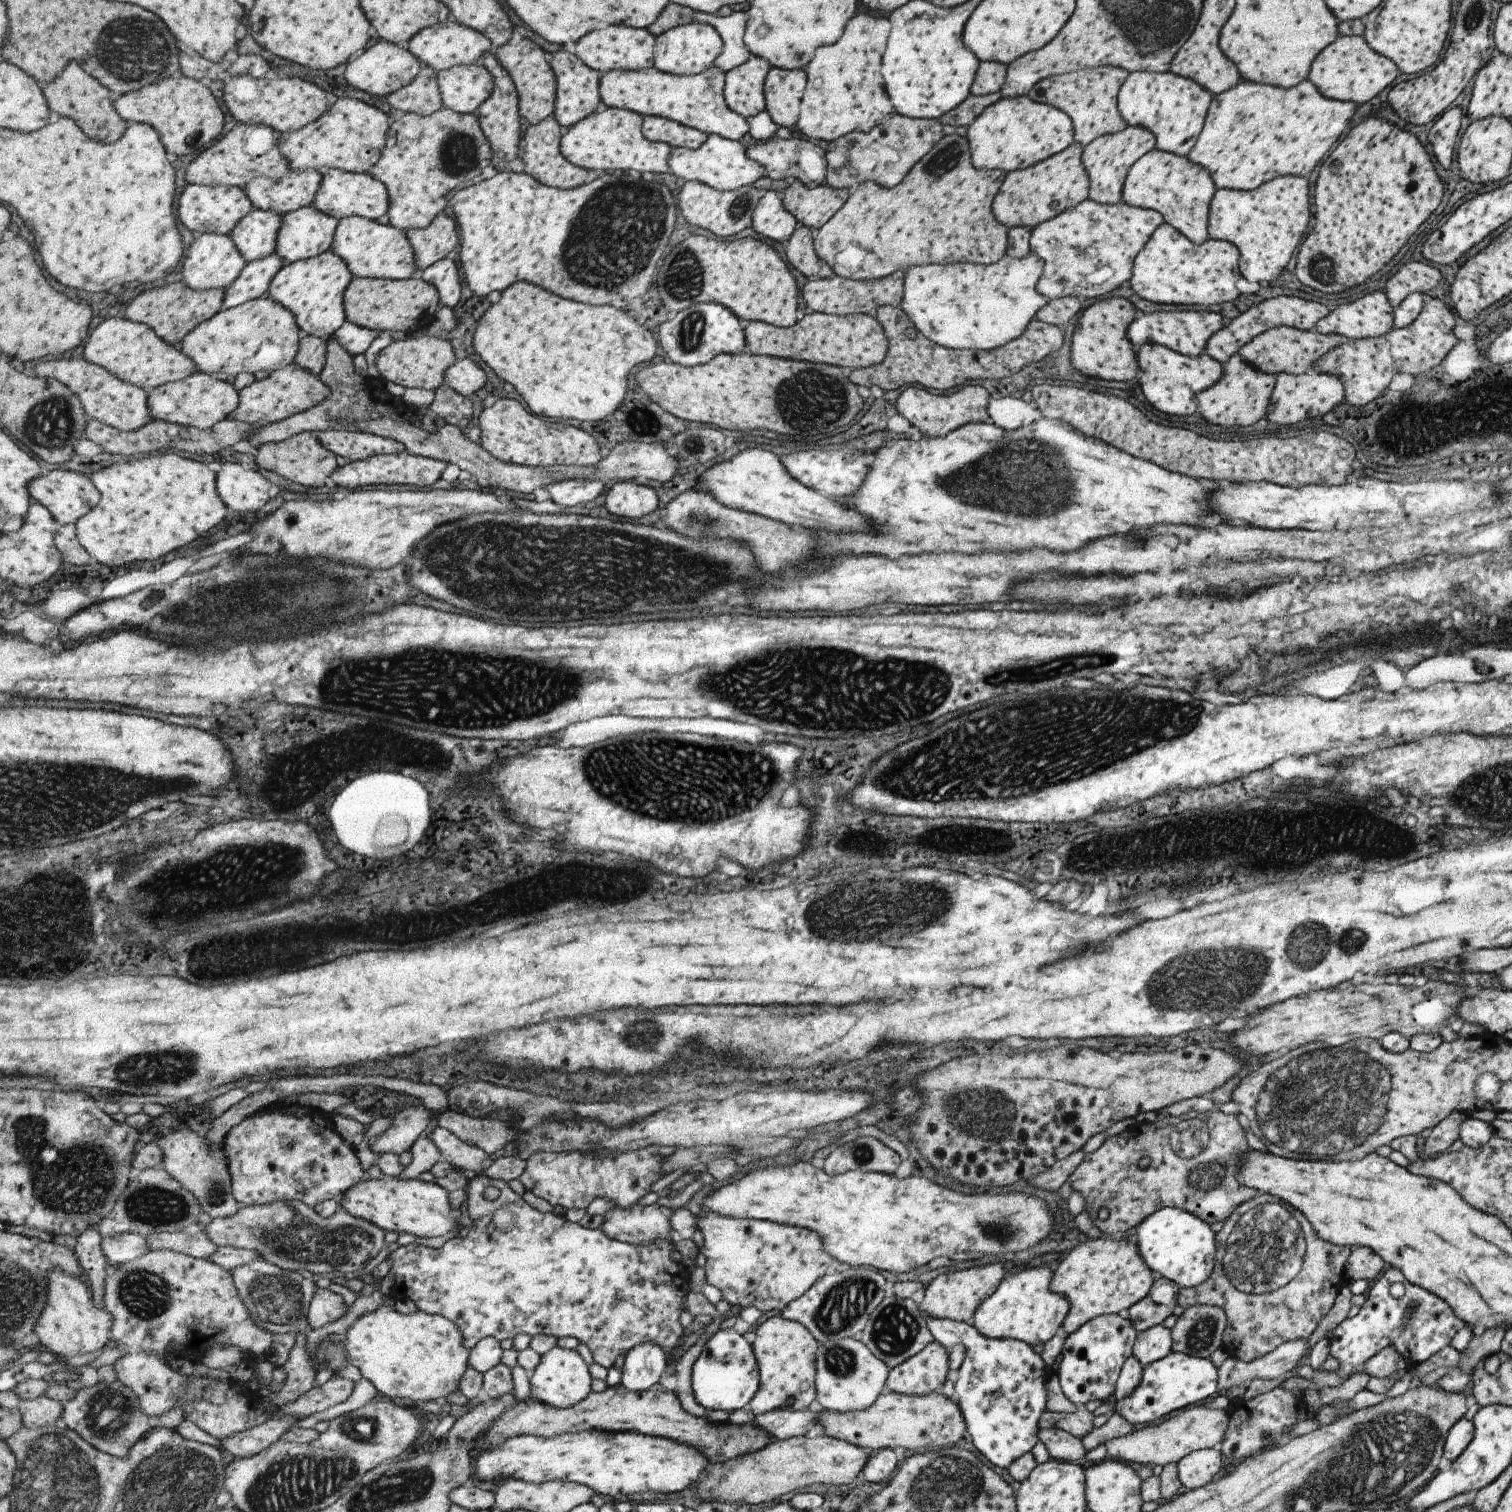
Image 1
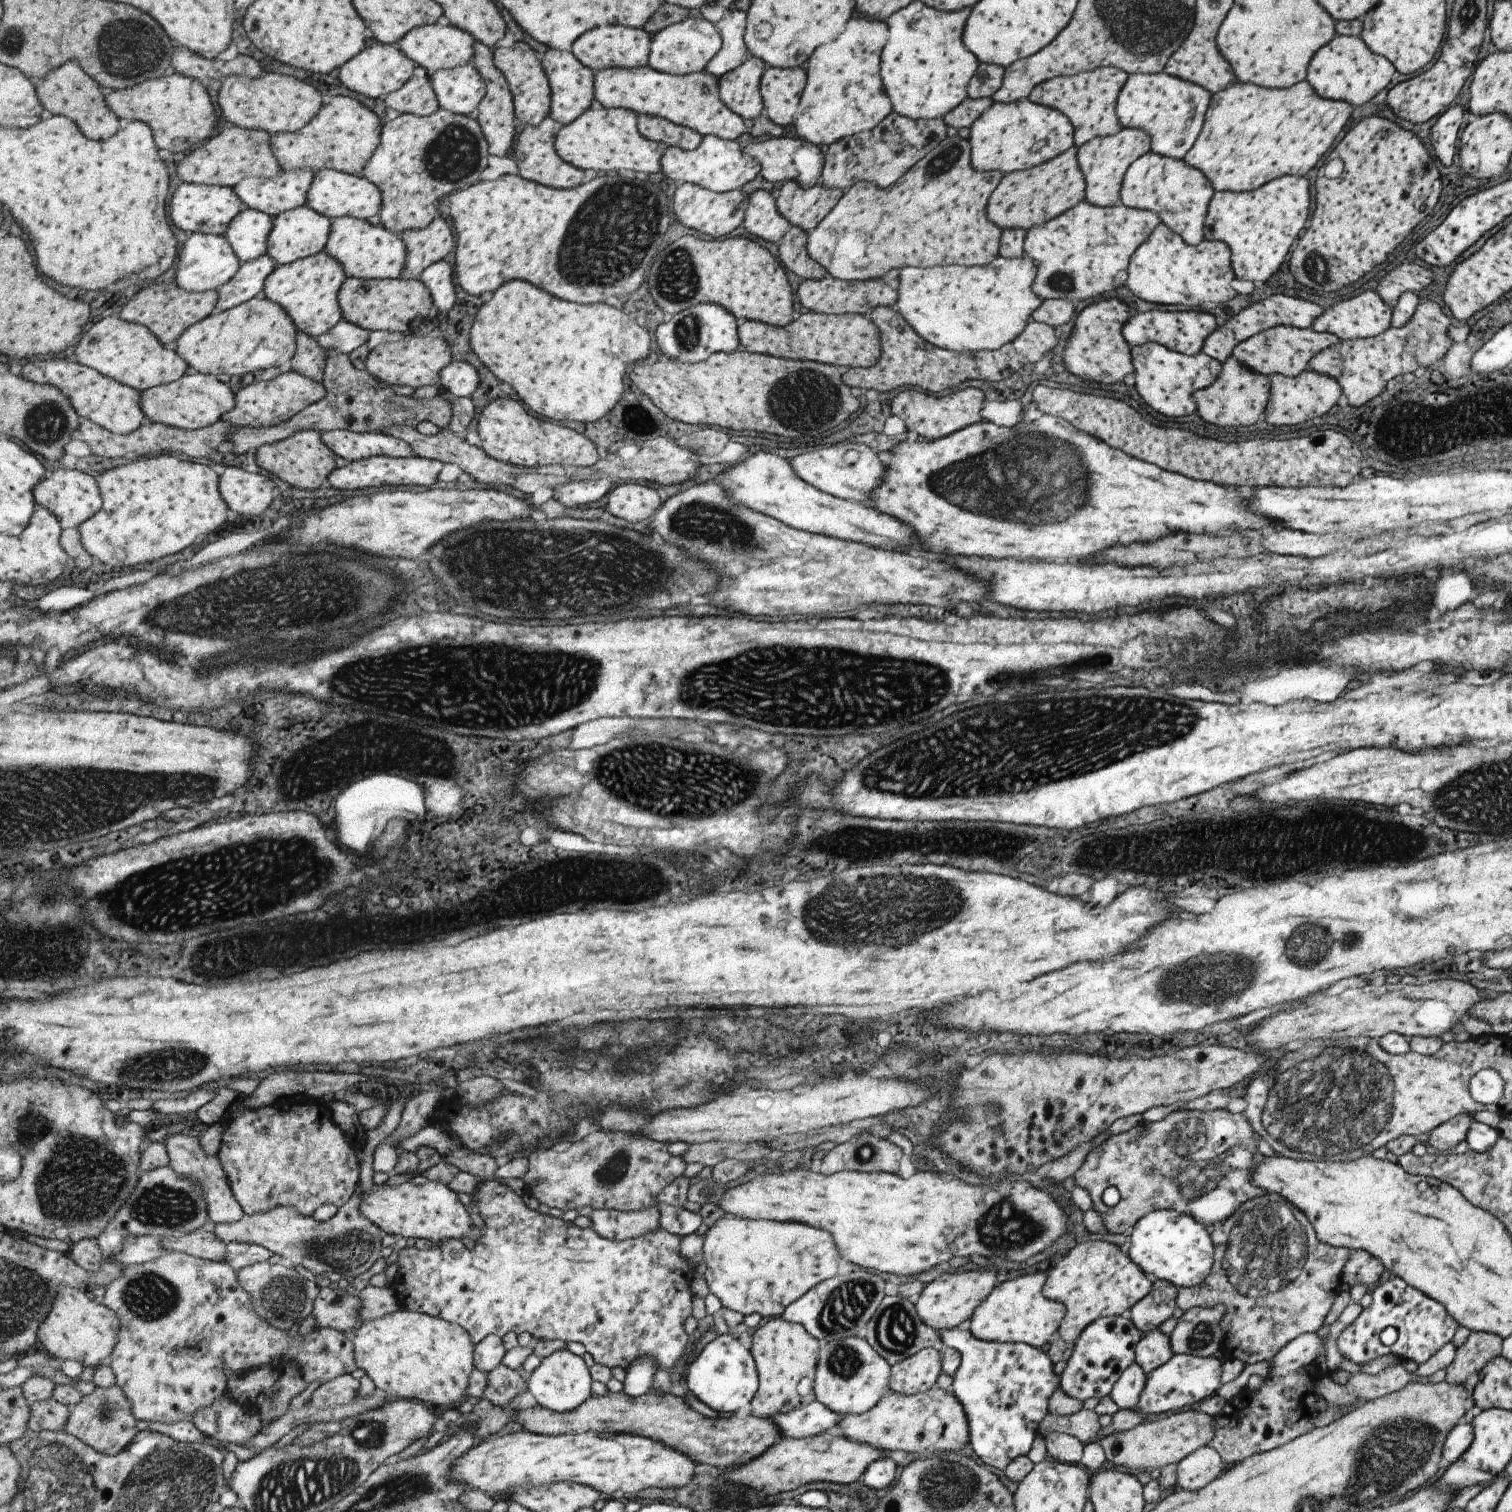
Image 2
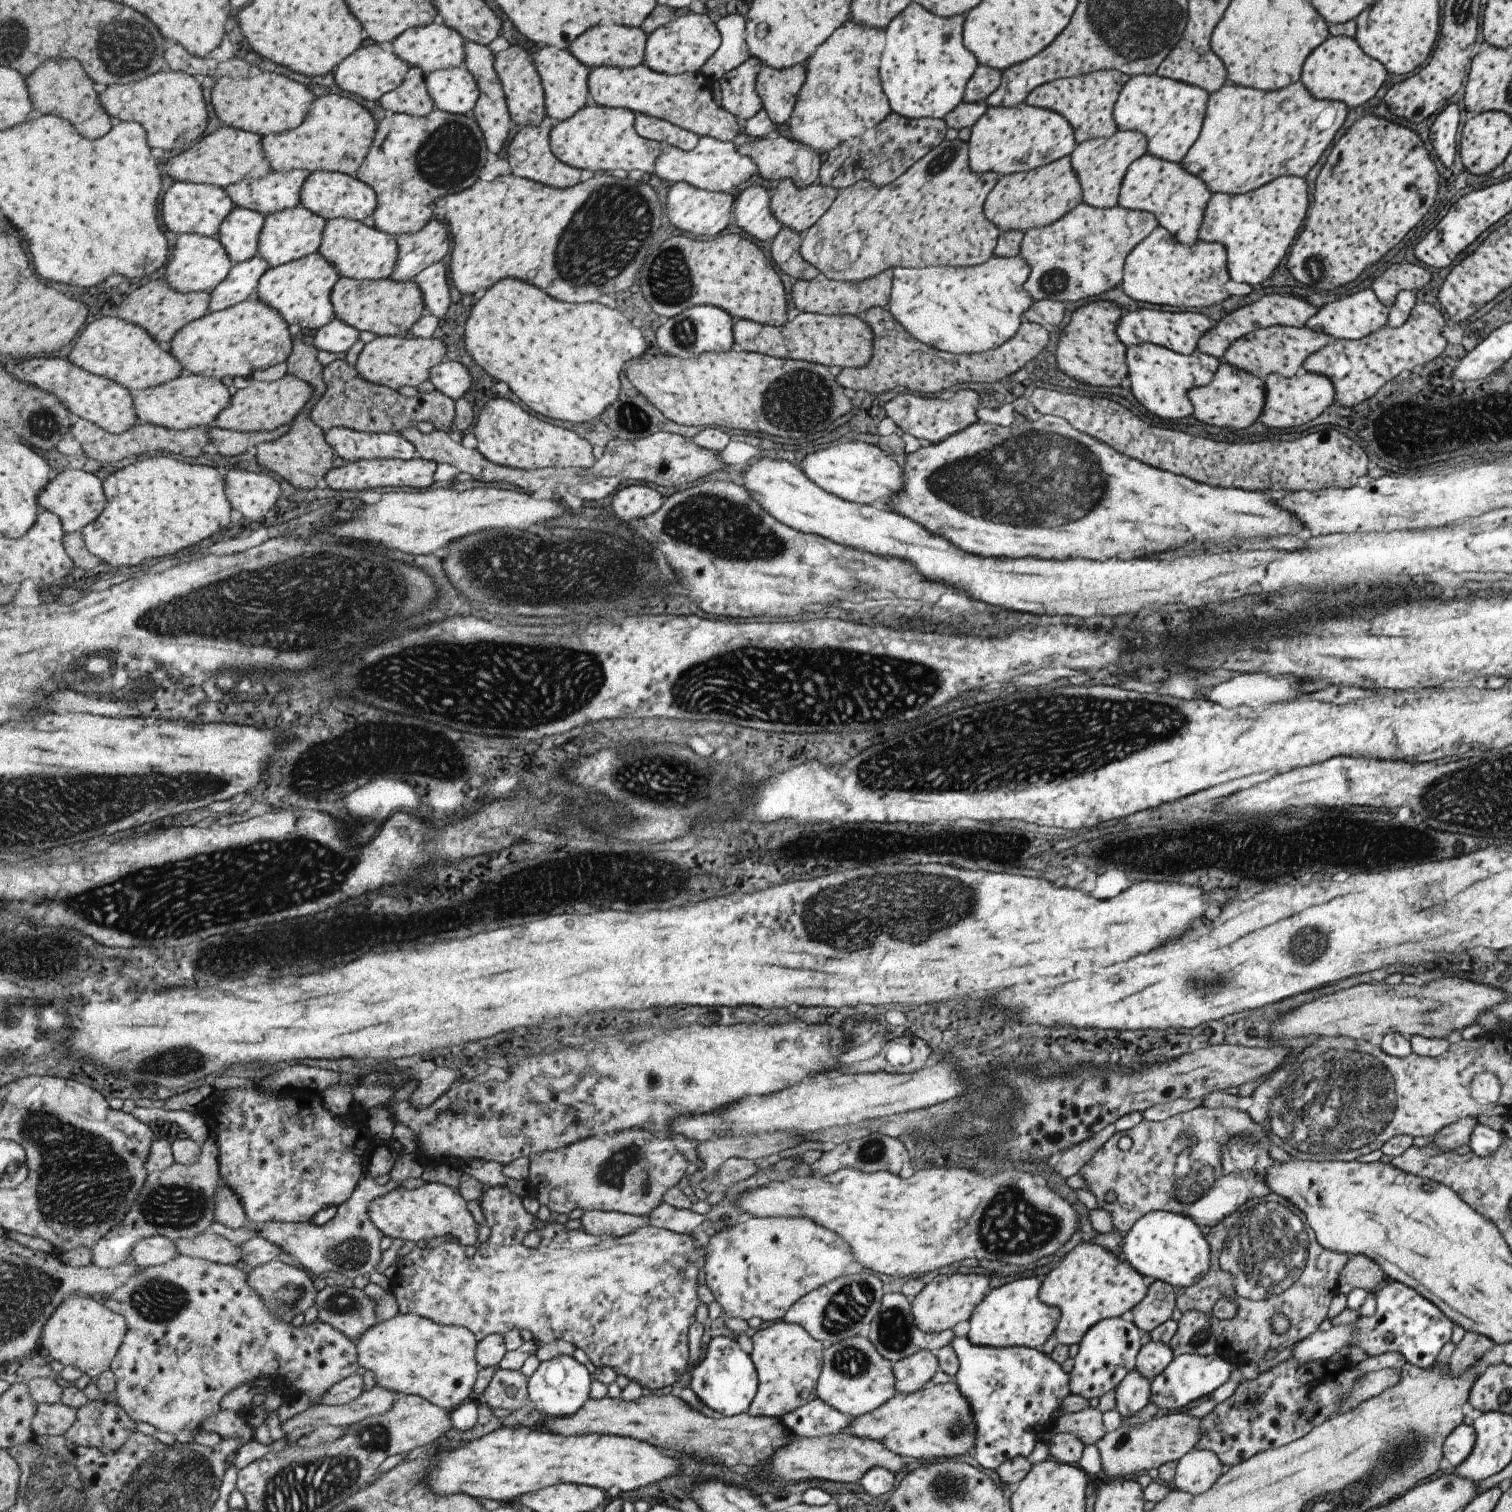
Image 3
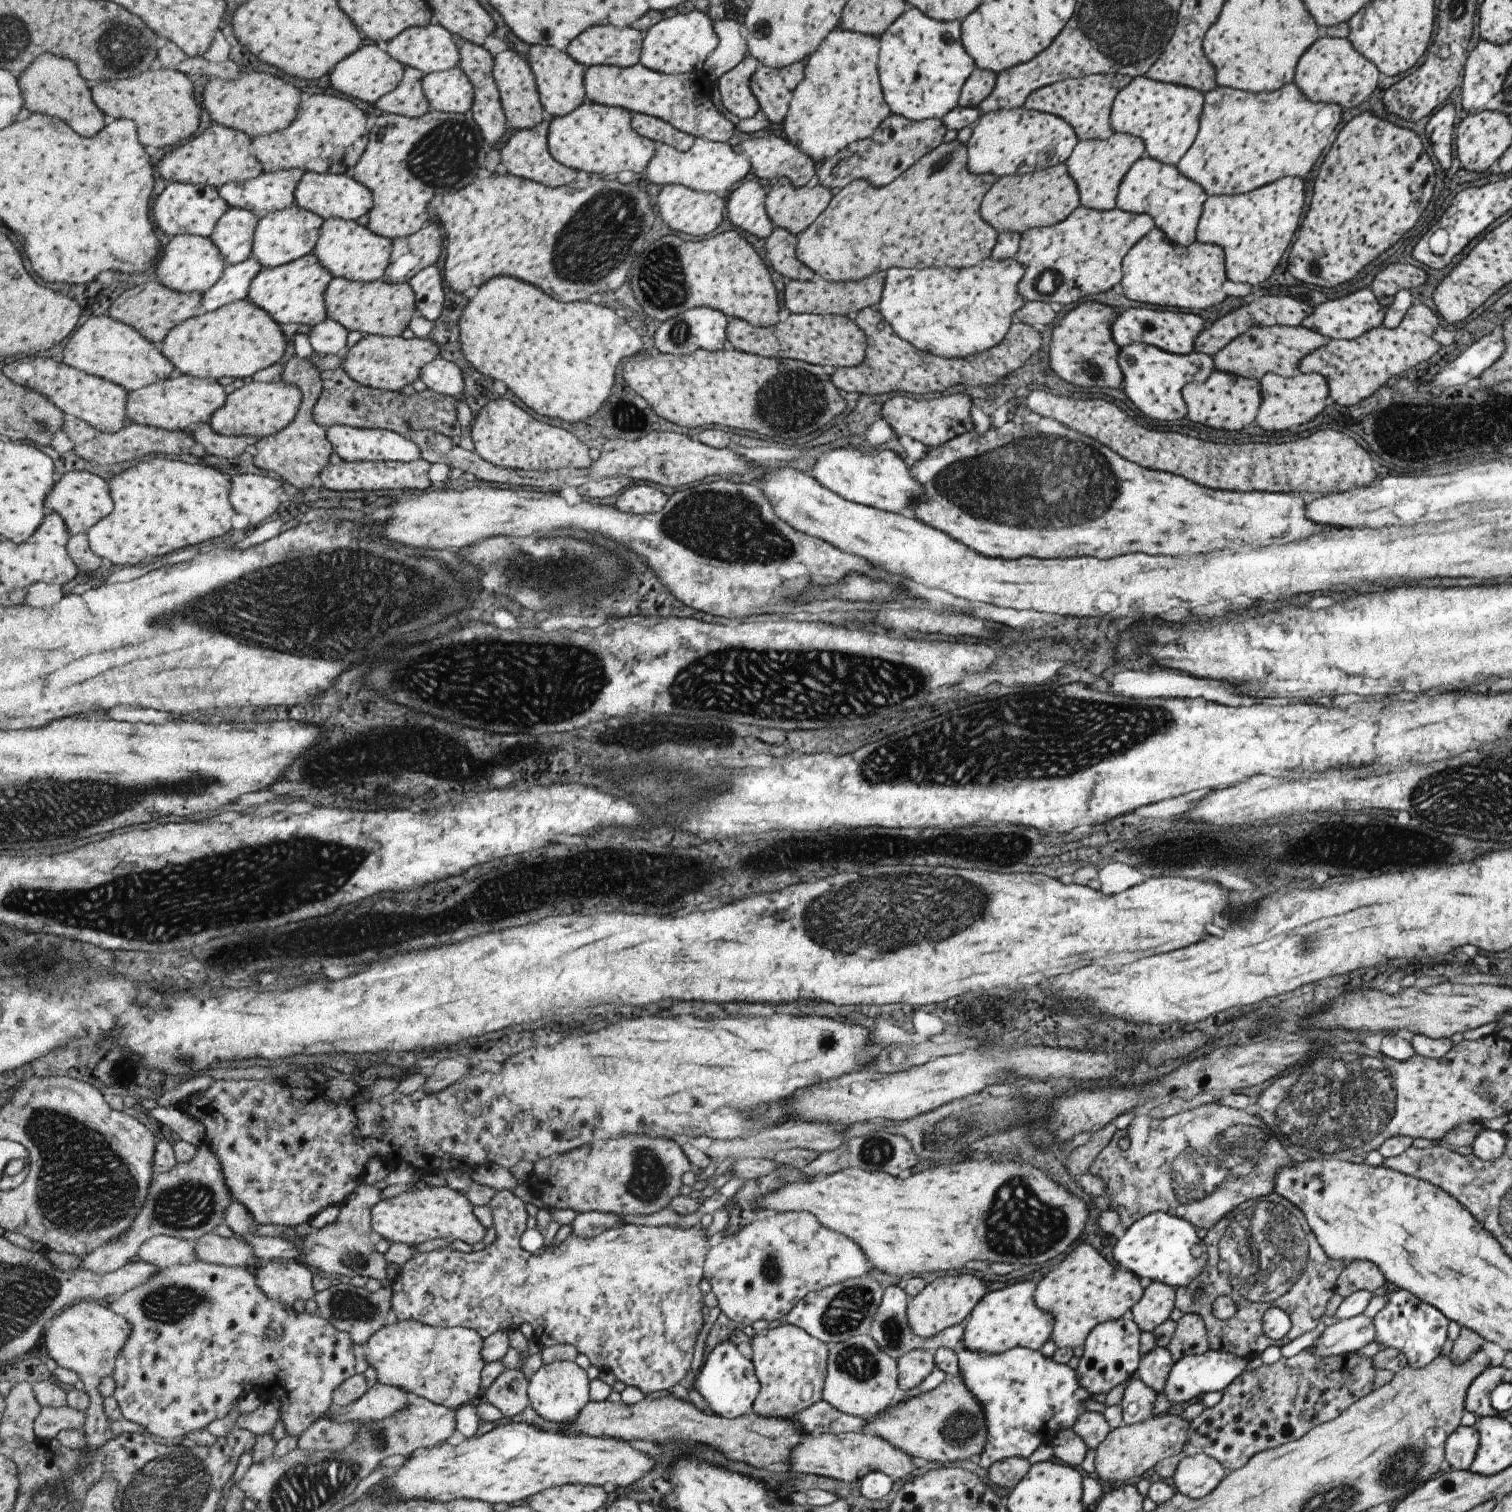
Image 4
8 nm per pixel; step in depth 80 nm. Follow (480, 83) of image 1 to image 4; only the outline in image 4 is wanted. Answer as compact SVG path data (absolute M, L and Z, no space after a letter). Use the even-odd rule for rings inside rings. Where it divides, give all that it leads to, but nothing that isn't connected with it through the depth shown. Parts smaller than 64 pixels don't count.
M460 66L424 75L424 91L432 109L446 113L471 114L476 99L475 85Z

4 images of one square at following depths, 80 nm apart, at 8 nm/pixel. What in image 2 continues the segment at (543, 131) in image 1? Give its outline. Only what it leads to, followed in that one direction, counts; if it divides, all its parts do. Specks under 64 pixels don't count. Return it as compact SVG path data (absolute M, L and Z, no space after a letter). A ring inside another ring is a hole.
M549 116L539 126L526 125L521 131L518 143L515 146L514 157L518 160L520 174L526 179L537 181L556 189L573 188L573 186L578 187L579 184L583 184L583 180L585 180L584 170L563 160L560 153L557 152L557 135L563 127L564 125Z

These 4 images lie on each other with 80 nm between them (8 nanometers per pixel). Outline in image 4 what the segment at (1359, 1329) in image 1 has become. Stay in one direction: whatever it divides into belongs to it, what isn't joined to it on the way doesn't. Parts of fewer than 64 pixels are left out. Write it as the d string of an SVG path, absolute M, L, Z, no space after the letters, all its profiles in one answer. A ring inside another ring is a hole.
M1405 1289L1394 1290L1385 1295L1385 1306L1372 1318L1373 1341L1379 1350L1396 1348L1405 1355L1407 1366L1420 1369L1439 1356L1441 1345L1447 1338L1448 1322L1434 1306L1419 1300Z

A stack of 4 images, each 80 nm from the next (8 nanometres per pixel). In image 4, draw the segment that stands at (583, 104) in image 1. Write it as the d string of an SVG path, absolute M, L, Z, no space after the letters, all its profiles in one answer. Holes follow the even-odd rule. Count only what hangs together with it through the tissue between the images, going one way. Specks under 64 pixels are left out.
M532 45L527 56L533 72L536 74L547 116L551 116L551 118L567 116L587 102L584 80L588 67L577 62L567 50L562 51L560 48L549 48L545 45Z

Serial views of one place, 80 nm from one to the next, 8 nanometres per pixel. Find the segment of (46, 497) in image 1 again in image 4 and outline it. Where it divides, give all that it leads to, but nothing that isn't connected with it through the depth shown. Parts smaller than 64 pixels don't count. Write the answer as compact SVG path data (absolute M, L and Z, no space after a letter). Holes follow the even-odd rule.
M71 471L62 475L60 482L48 494L45 504L47 510L58 512L64 517L71 536L89 532L94 524L108 517L115 508L110 484L101 476L86 471Z

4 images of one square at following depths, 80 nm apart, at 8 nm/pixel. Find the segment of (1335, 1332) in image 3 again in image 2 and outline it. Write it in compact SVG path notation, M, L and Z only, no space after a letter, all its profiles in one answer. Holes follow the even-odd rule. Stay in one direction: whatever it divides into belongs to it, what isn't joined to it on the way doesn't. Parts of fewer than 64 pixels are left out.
M1305 1333L1284 1344L1269 1360L1266 1376L1285 1376L1307 1367L1321 1351L1321 1339L1315 1333Z

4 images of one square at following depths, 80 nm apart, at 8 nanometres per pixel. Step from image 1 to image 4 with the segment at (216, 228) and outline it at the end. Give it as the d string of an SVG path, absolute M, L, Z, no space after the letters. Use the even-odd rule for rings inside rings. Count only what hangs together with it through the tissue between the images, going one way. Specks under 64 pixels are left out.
M170 183L155 199L154 218L165 234L201 235L210 237L216 230L217 223L231 208L229 201L221 196L217 187L193 183Z

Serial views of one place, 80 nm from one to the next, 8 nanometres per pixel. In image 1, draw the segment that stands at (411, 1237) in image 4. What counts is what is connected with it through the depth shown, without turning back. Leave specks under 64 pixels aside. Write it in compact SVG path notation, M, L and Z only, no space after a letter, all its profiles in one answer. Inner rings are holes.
M385 1175L380 1178L364 1178L354 1184L349 1191L342 1196L341 1206L354 1217L368 1220L385 1231L395 1231L399 1234L407 1232L418 1237L445 1236L455 1230L457 1220L461 1216L458 1209L453 1210L449 1204L449 1194L439 1183L424 1182L419 1179L402 1179L401 1177Z

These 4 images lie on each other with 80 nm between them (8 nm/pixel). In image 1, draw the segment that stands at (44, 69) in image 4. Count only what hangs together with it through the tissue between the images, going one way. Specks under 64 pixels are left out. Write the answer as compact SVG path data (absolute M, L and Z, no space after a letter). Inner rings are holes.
M73 62L49 84L45 86L45 96L48 98L50 108L53 112L59 112L61 116L69 116L73 120L77 120L81 124L81 128L85 130L87 136L93 136L93 140L101 140L101 142L117 142L125 132L127 132L127 122L121 118L120 112L117 112L111 96L116 96L113 92L109 92L109 88L105 88L99 80L95 80L93 76L89 76L81 64Z

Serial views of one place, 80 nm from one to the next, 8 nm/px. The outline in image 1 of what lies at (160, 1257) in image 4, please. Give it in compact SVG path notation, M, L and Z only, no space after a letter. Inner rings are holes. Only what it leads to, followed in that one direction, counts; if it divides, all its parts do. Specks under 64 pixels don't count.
M125 1233L113 1238L104 1238L102 1247L110 1265L115 1266L131 1262L150 1251L148 1240L139 1233Z

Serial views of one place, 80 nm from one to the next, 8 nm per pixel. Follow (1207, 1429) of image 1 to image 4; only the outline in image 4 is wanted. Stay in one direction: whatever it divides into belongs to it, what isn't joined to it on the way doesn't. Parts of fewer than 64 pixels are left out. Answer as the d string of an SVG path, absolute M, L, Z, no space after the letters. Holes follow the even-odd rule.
M1162 1414L1151 1416L1132 1425L1121 1425L1111 1429L1107 1436L1096 1446L1094 1454L1094 1476L1104 1487L1109 1482L1119 1484L1137 1478L1159 1461L1182 1452L1188 1438L1189 1421L1179 1415Z

